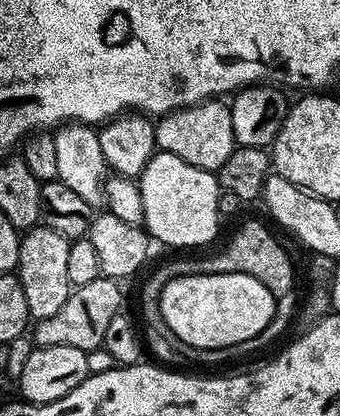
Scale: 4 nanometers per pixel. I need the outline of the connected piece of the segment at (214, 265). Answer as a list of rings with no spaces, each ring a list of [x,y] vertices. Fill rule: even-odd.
[[[247,221],[228,239],[224,249],[219,249],[216,253],[209,254],[208,257],[199,257],[196,261],[167,261],[161,267],[152,268],[150,274],[155,276],[155,285],[165,286],[175,277],[185,275],[240,273],[253,275],[253,279],[269,287],[269,291],[276,299],[283,299],[283,296],[295,285],[295,265],[291,262],[286,247],[271,234],[272,226],[267,225],[262,225],[259,221]]]

